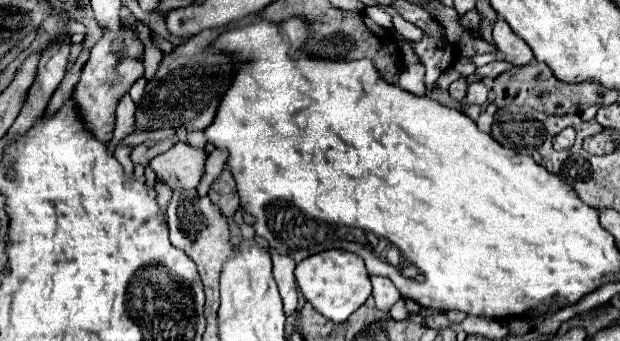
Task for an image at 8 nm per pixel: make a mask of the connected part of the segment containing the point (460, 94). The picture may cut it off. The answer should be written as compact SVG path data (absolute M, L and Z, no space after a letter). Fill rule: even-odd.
M459 78L459 80L455 80L455 82L449 86L451 98L455 98L455 100L459 100L459 102L465 98L465 92L467 92L467 80L465 80L465 78Z

